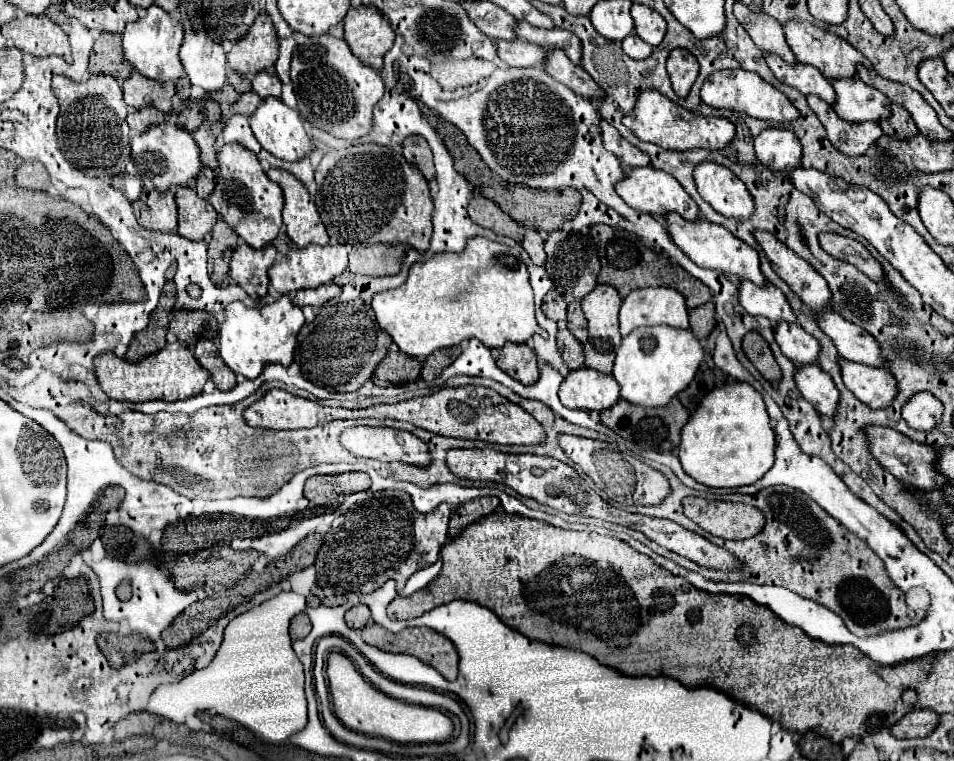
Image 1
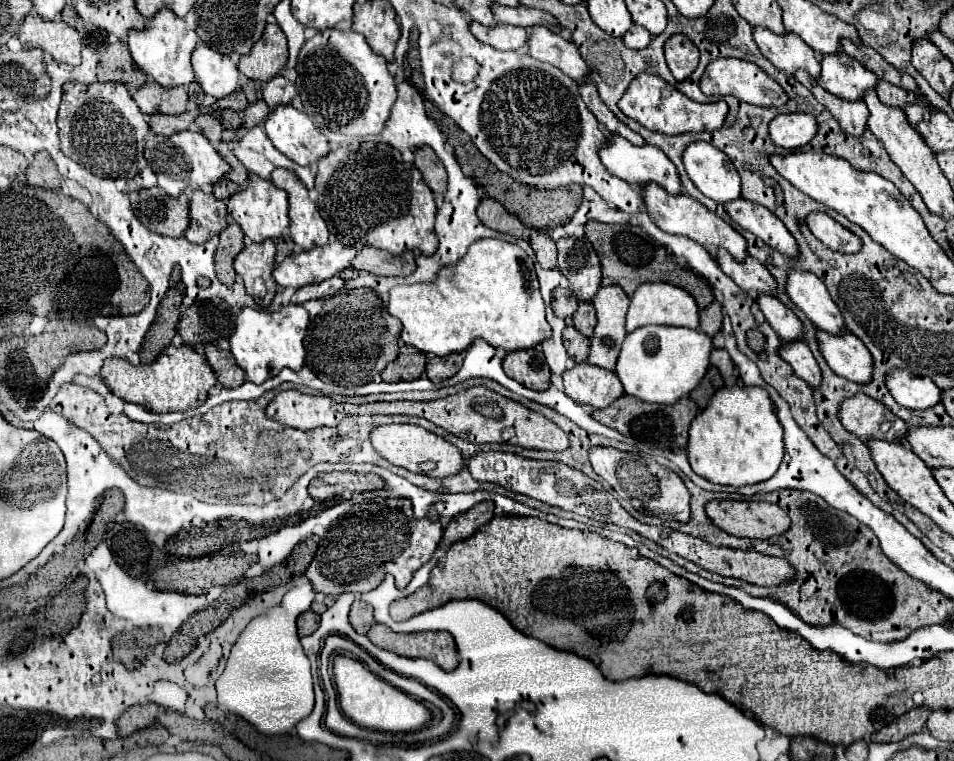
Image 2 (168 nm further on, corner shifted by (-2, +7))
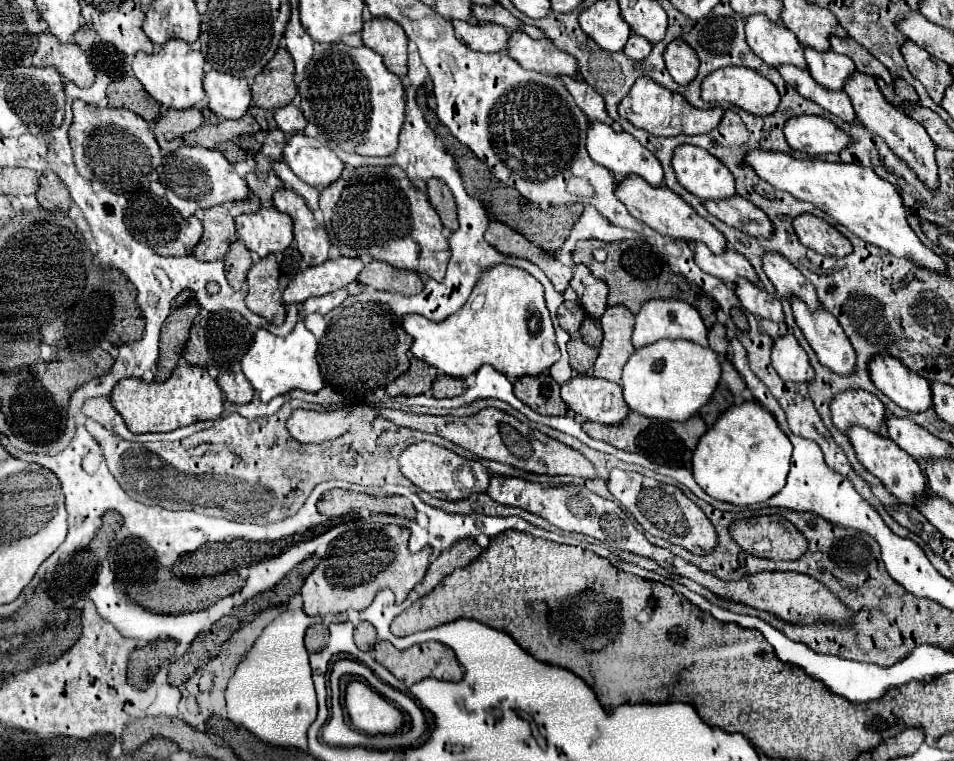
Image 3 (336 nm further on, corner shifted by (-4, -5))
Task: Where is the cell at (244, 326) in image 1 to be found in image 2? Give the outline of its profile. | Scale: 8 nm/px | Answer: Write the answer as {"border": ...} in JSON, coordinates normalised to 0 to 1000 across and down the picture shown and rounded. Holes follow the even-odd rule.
{"border":[[[298,399],[294,407],[266,407],[254,405],[247,415],[247,434],[241,442],[241,463],[247,470],[247,478],[258,489],[258,497],[266,505],[289,494],[298,481],[312,486],[319,478],[321,463],[306,460],[306,447],[319,447],[323,431],[323,410],[317,402]]]}

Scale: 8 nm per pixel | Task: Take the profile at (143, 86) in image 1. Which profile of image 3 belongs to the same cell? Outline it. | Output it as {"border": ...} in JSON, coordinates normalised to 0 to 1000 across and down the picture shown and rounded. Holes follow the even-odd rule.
{"border":[[[208,142],[201,145],[172,145],[168,158],[161,163],[161,176],[172,200],[182,200],[193,189],[193,176],[203,173],[212,166],[212,147]]]}

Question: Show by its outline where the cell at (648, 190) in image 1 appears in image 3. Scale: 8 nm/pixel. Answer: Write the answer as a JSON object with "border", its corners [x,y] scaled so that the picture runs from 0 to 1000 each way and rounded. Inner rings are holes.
{"border":[[[618,160],[616,163],[616,184],[614,184],[614,197],[618,202],[618,208],[637,221],[639,226],[648,229],[648,231],[658,231],[658,229],[669,229],[673,231],[679,242],[683,244],[694,244],[696,242],[696,226],[692,221],[692,213],[683,205],[683,200],[679,200],[675,192],[671,192],[667,187],[667,181],[662,181],[658,173],[646,173],[644,168],[639,168],[637,163],[631,160]]]}

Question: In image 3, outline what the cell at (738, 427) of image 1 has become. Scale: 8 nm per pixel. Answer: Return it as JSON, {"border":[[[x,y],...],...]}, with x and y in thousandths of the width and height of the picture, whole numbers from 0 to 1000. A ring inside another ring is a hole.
{"border":[[[795,528],[765,534],[730,586],[725,618],[734,641],[757,660],[769,665],[795,662],[816,649],[826,625],[830,583],[818,565],[811,547]]]}

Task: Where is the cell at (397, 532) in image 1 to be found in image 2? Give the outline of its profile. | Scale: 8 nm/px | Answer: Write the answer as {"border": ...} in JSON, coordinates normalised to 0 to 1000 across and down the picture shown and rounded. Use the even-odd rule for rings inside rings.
{"border":[[[382,654],[369,660],[365,670],[344,691],[321,757],[327,762],[331,778],[348,783],[358,778],[388,778],[405,754],[415,760],[415,773],[426,773],[432,752],[453,733],[461,710],[461,683],[451,678],[436,681],[428,654]]]}

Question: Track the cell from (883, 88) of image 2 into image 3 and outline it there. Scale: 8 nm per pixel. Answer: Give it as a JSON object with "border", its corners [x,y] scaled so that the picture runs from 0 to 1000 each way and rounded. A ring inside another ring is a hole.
{"border":[[[920,102],[920,113],[922,113],[922,121],[927,124],[927,129],[929,129],[933,137],[937,137],[937,139],[943,139],[945,134],[962,137],[962,124],[960,124],[960,118],[958,118],[952,108],[948,108],[948,105],[943,105],[943,102],[937,102],[935,110],[929,110],[927,105]]]}

